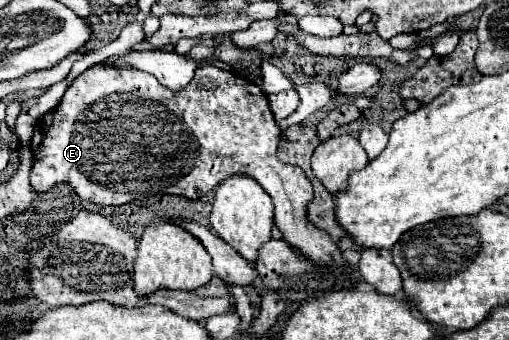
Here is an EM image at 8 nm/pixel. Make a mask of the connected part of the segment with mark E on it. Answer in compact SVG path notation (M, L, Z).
M95 64L85 70L65 92L61 104L35 120L35 132L31 138L33 150L33 188L37 192L49 192L57 184L69 184L81 200L99 206L123 206L139 200L141 196L175 194L191 200L215 190L221 180L243 174L253 178L273 198L275 224L283 232L283 240L297 246L303 256L325 266L343 266L339 246L329 234L319 230L307 220L307 206L313 200L313 188L305 172L297 166L283 164L277 158L279 126L269 108L265 92L253 82L245 80L239 72L221 70L213 64L201 64L195 70L195 78L183 90L167 90L137 68L119 68L111 64Z

